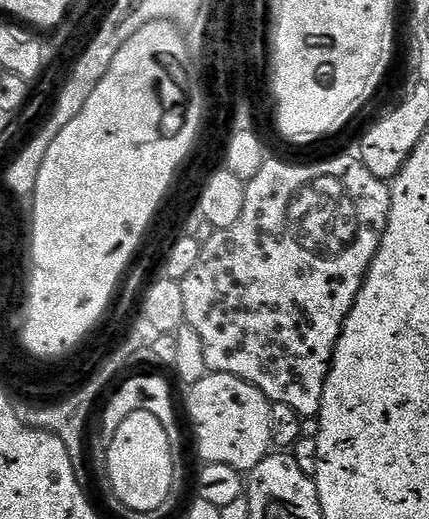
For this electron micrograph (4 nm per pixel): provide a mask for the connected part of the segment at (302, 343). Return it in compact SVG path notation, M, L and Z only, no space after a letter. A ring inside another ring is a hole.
M354 154L339 155L308 167L268 158L261 169L257 169L257 177L246 180L246 185L241 217L237 217L232 227L212 230L211 236L202 240L197 263L180 282L185 323L201 337L201 345L205 345L208 372L241 377L261 389L272 403L289 405L304 421L314 420L321 409L321 393L341 329L383 240L391 208L391 189L384 180L373 177ZM350 187L369 187L369 201L358 207ZM353 233L359 233L358 241L342 259L317 262L305 254L305 249L335 251L347 243Z

